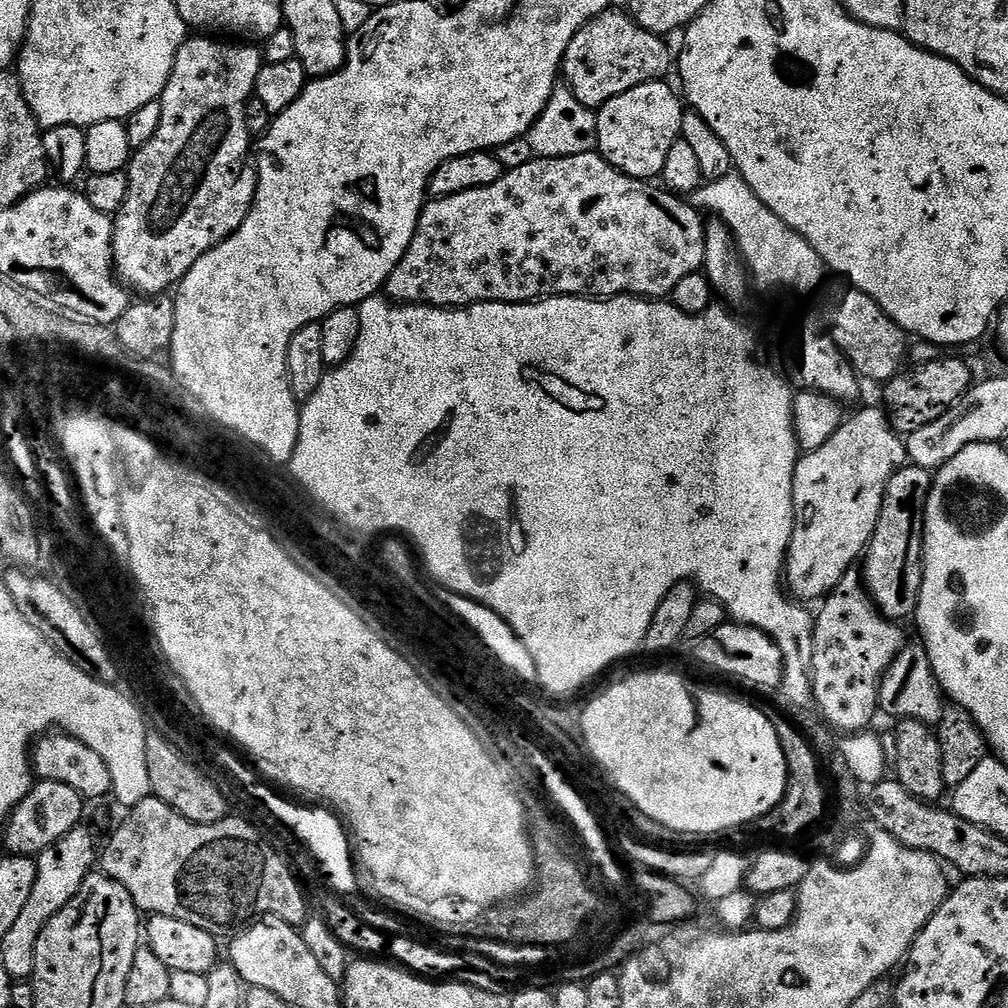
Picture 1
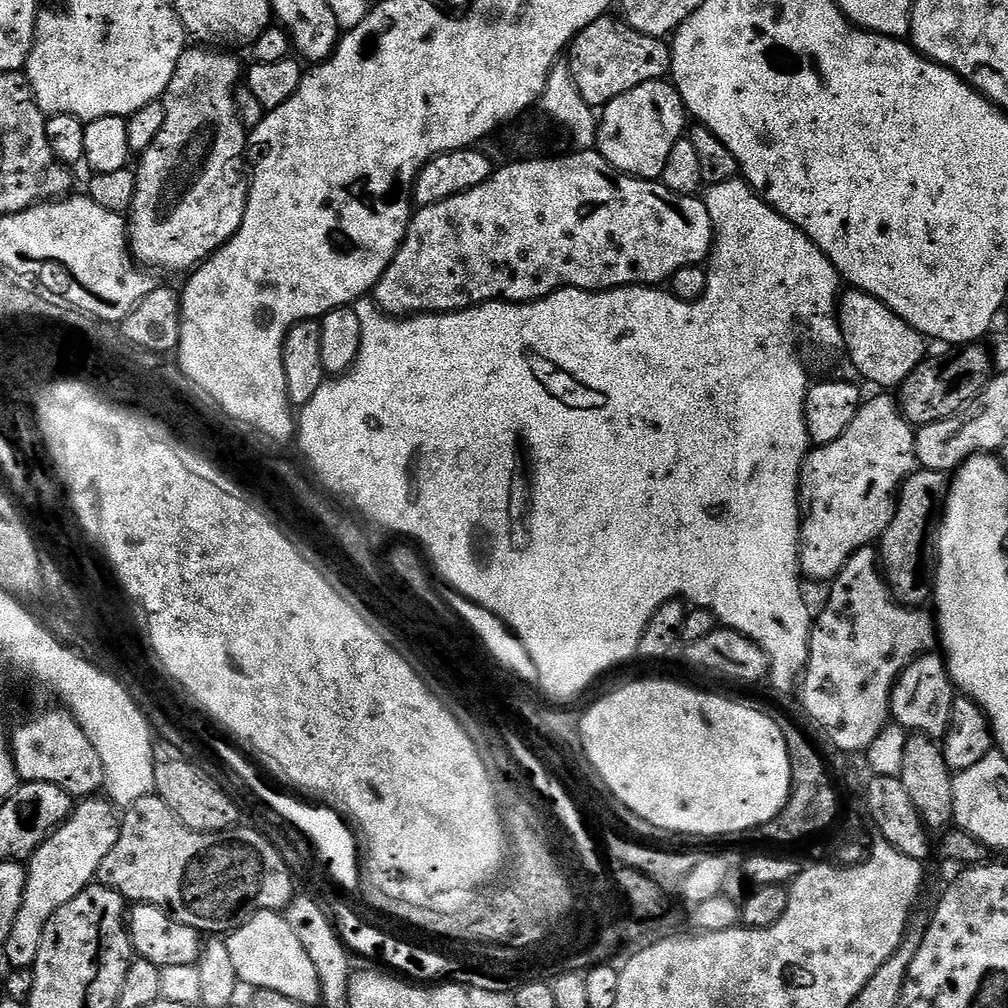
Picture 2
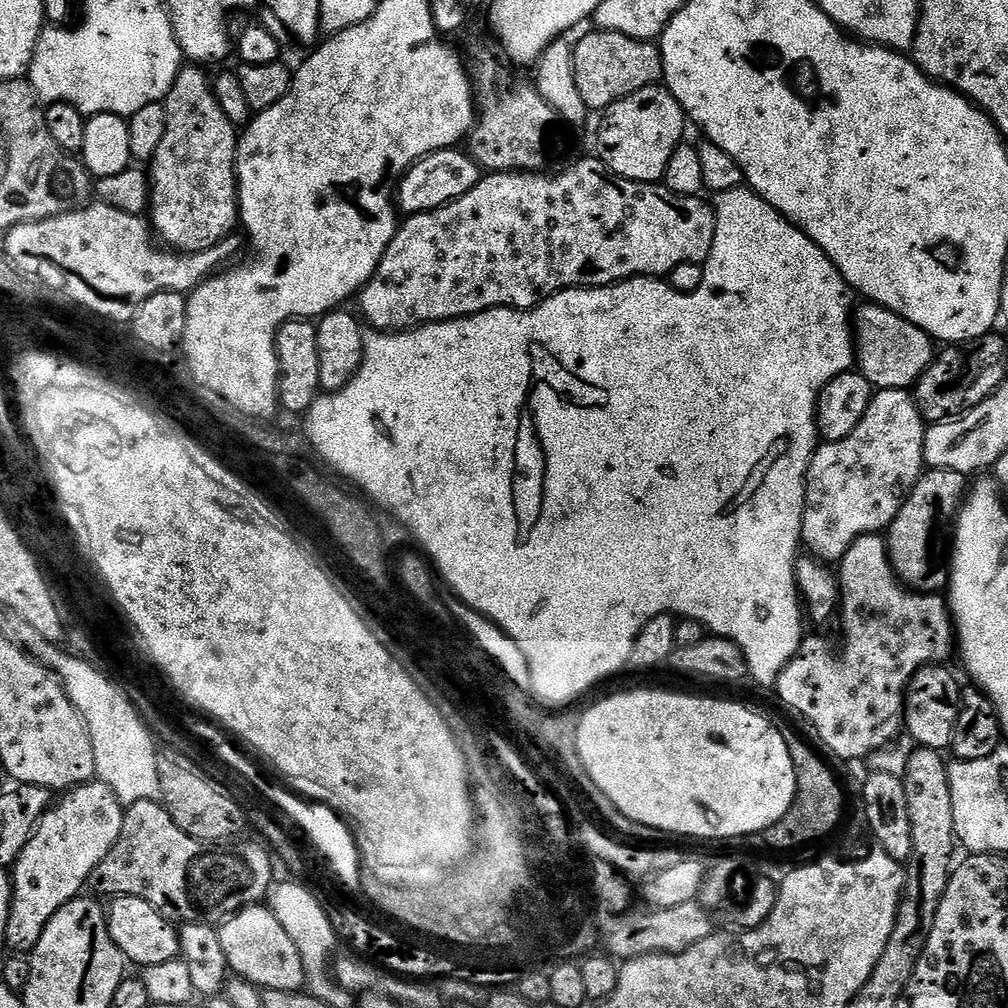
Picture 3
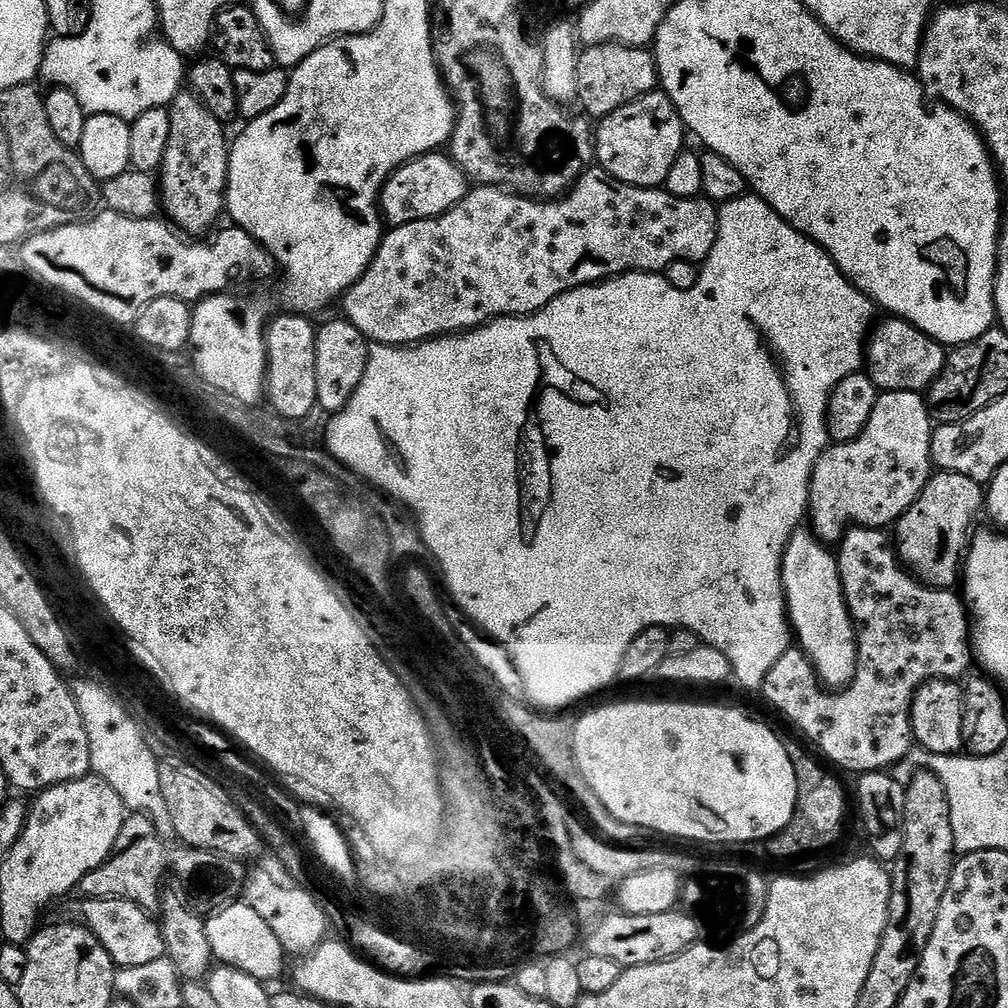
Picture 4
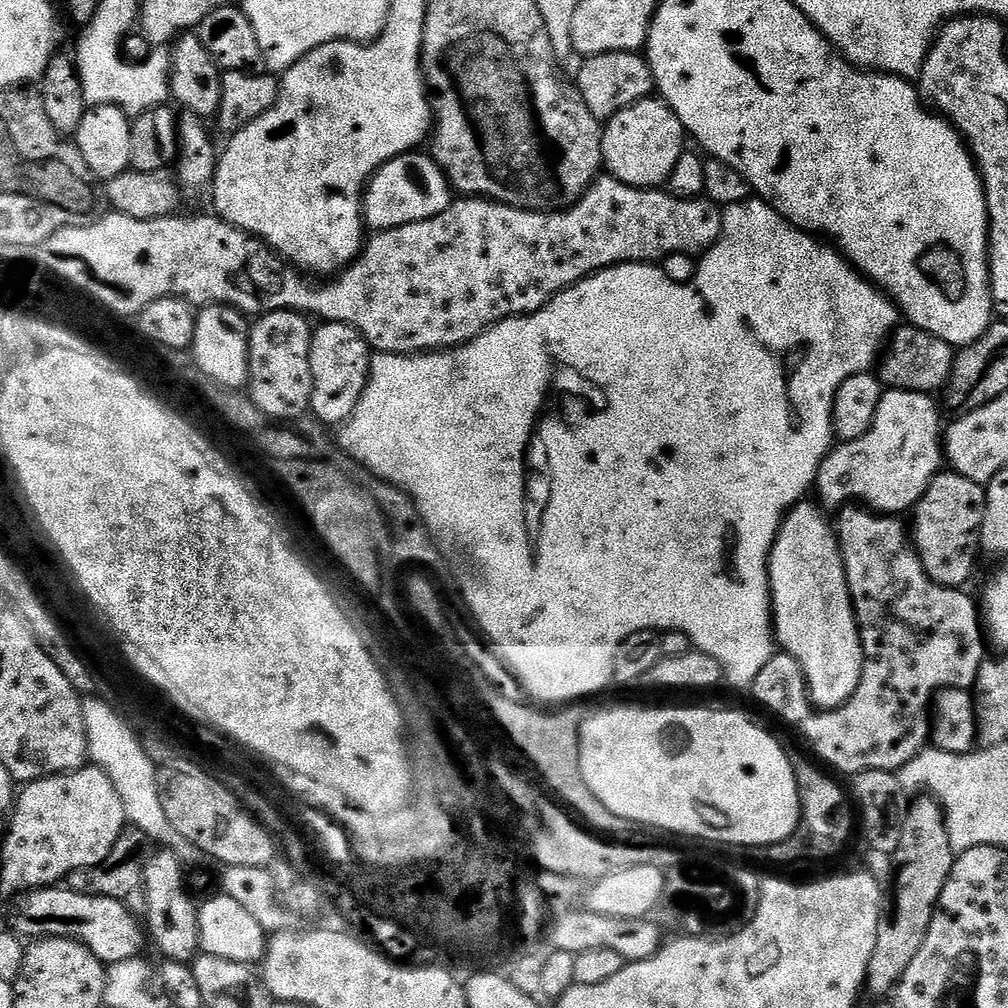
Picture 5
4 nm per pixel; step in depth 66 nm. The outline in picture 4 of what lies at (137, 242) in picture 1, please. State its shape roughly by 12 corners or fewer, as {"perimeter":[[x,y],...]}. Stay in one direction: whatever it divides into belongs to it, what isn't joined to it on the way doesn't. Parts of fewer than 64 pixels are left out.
{"perimeter":[[191,90],[168,113],[162,212],[204,234],[226,212],[230,140]]}

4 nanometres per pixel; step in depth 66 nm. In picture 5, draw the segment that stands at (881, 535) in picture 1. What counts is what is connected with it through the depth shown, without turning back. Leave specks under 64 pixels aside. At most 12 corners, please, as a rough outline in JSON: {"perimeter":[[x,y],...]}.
{"perimeter":[[941,471],[910,513],[938,586],[963,589],[981,555],[985,485]]}

